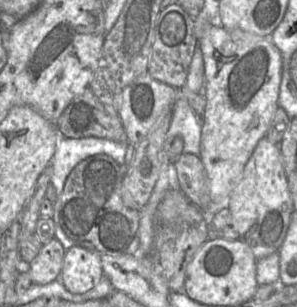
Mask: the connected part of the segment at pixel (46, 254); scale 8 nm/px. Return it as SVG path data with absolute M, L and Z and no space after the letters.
M56 238L43 244L37 256L28 264L32 284L45 285L57 279L65 252Z

